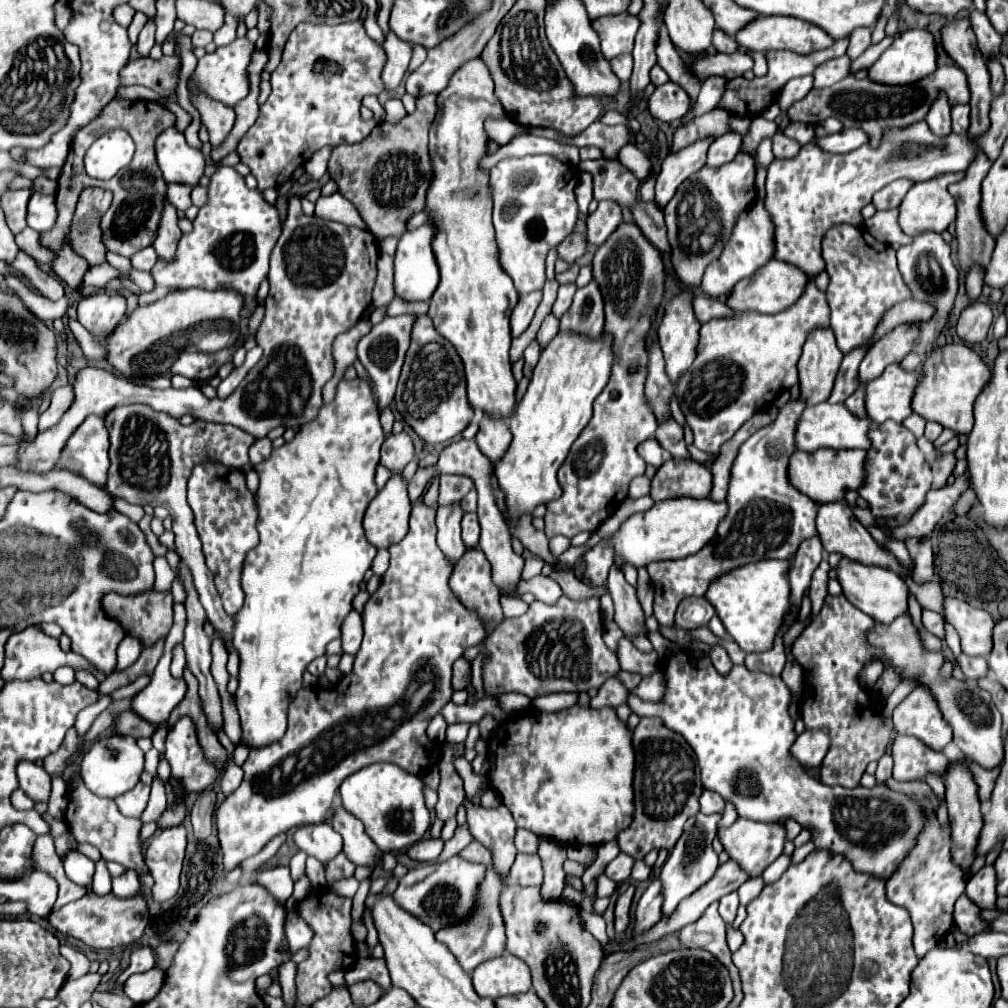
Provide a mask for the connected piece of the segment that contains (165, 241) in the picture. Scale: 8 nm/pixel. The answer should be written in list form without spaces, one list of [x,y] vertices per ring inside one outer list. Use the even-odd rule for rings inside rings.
[[[165,200],[153,248],[161,258],[169,260],[175,256],[175,248],[177,248],[179,238],[181,238],[181,230],[177,226],[177,208],[173,208],[173,204]]]

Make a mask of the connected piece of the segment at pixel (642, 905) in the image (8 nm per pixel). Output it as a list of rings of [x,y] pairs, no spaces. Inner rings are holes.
[[[655,878],[649,888],[645,890],[645,894],[641,896],[637,910],[635,910],[635,934],[641,934],[645,930],[649,930],[653,924],[657,924],[661,920],[661,880]]]

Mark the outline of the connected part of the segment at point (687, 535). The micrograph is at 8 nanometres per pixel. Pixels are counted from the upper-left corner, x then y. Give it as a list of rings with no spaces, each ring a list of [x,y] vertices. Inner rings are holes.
[[[673,498],[653,504],[647,512],[631,514],[619,530],[611,538],[613,548],[613,566],[623,568],[623,564],[631,564],[635,568],[647,566],[649,562],[659,560],[679,560],[689,554],[701,550],[717,530],[719,520],[727,514],[725,502],[713,502],[709,498]]]

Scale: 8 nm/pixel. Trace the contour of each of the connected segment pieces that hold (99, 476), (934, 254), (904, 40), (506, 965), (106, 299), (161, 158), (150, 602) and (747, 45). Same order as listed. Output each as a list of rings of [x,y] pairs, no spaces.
[[[97,416],[85,418],[85,422],[71,434],[69,442],[65,442],[65,450],[61,450],[61,458],[53,470],[69,470],[91,484],[103,488],[107,482],[109,470],[109,432],[105,428],[105,420]]]
[[[937,232],[917,234],[911,244],[905,244],[905,246],[901,246],[897,250],[897,262],[899,262],[899,270],[903,274],[905,284],[913,292],[913,298],[915,300],[931,302],[937,308],[935,318],[927,320],[921,326],[921,338],[919,338],[919,344],[915,346],[915,352],[925,354],[927,350],[931,350],[935,346],[937,334],[945,326],[945,320],[947,320],[947,316],[949,316],[949,312],[953,308],[955,294],[957,294],[957,278],[959,278],[959,272],[957,272],[951,256],[949,256],[949,244],[945,244],[945,240],[941,238],[941,234],[937,234]]]
[[[907,30],[903,32],[893,44],[881,54],[881,58],[869,68],[869,78],[873,82],[889,84],[889,86],[899,86],[899,84],[909,84],[925,78],[929,72],[935,72],[937,68],[937,50],[935,50],[935,38],[927,30]]]
[[[517,956],[493,958],[479,964],[473,972],[473,986],[479,996],[501,998],[531,990],[531,970]]]
[[[95,292],[85,296],[77,308],[77,320],[99,340],[123,320],[127,300],[119,292]]]
[[[175,126],[163,130],[155,140],[157,164],[165,182],[181,182],[197,186],[205,170],[205,156],[201,150],[191,148],[185,142],[183,132]]]
[[[153,588],[141,594],[133,594],[133,596],[121,596],[117,592],[109,592],[101,598],[101,608],[105,610],[109,618],[121,622],[125,634],[137,638],[143,644],[143,648],[153,646],[159,640],[163,640],[169,634],[169,628],[173,626],[173,594],[169,590],[157,592]]]
[[[759,16],[753,22],[749,22],[749,26],[743,26],[743,30],[737,32],[735,40],[741,48],[751,52],[763,52],[763,54],[769,50],[791,50],[797,54],[809,54],[821,48],[829,48],[833,44],[833,38],[829,38],[825,30],[793,16]]]

